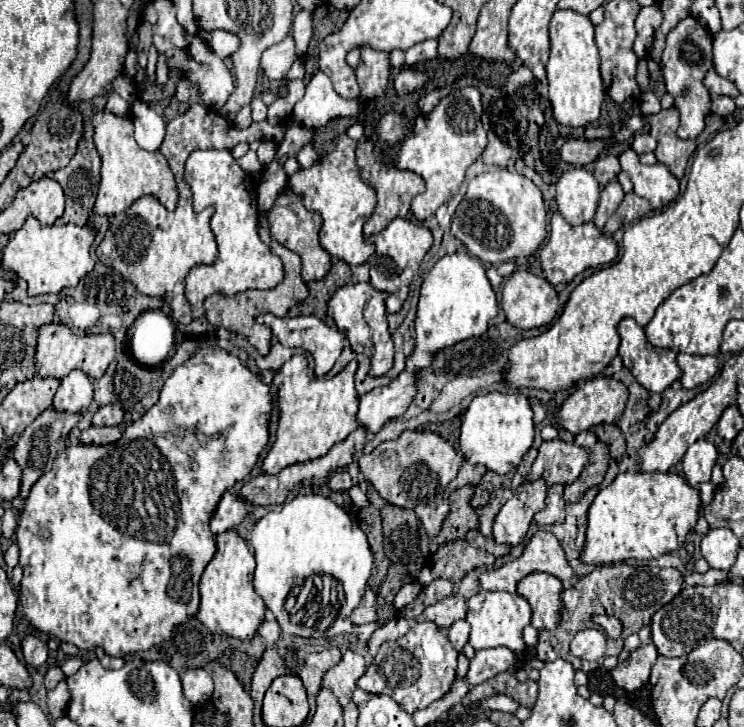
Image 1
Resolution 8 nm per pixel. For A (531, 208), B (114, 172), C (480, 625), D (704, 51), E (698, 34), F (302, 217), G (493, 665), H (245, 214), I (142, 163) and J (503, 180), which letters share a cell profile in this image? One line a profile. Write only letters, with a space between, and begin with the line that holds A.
A J
B I
C
D E
F
G
H

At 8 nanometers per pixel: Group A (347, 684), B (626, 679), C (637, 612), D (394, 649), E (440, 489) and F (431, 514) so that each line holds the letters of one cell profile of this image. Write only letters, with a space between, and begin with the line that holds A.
A
B
C
D
E F

